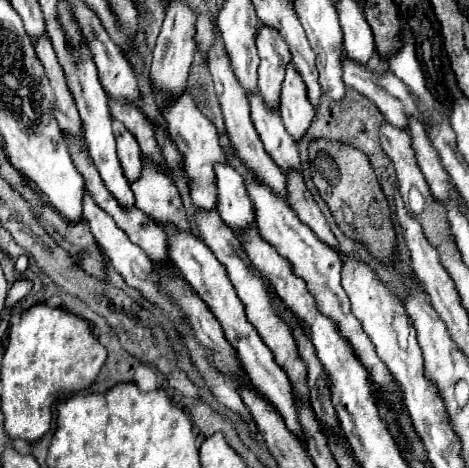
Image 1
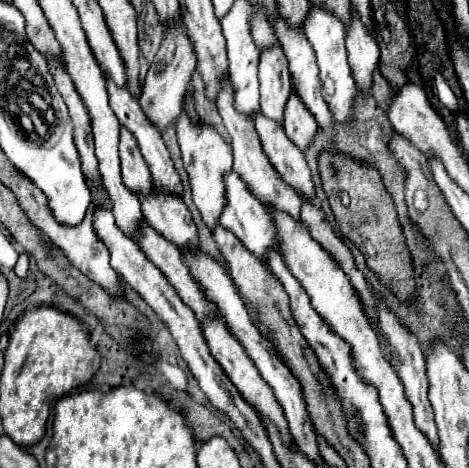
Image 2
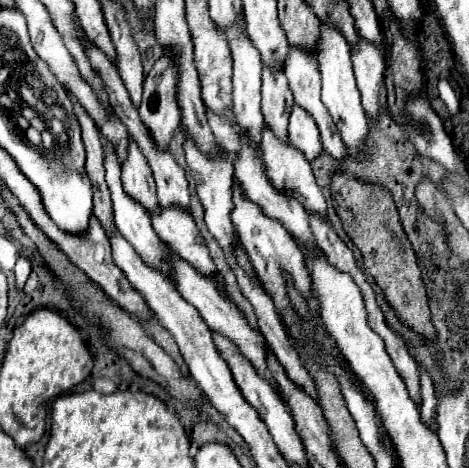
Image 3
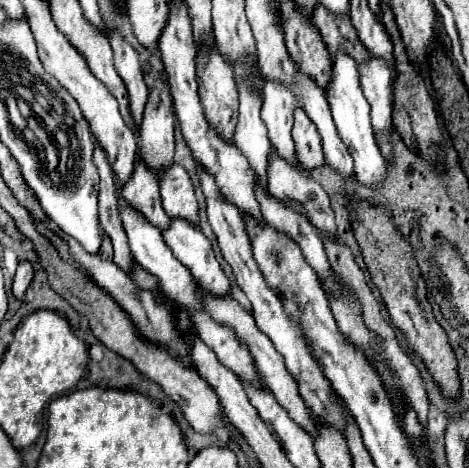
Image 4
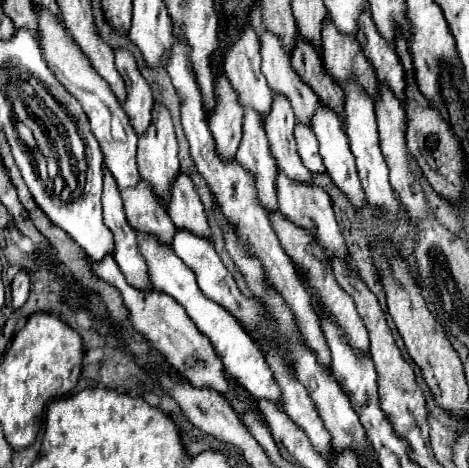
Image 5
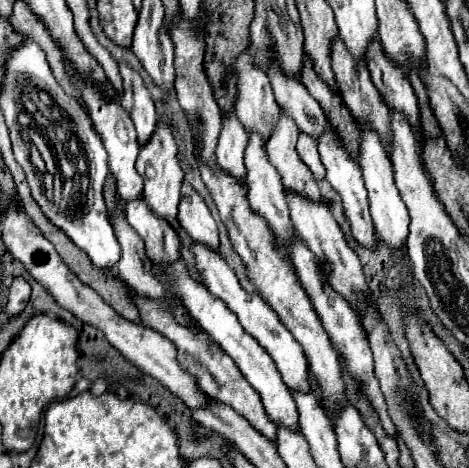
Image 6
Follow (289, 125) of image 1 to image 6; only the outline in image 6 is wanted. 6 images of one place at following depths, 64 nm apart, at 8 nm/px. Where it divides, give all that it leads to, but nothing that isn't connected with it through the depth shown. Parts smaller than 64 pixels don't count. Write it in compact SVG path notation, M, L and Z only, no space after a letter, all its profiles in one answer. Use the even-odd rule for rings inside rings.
M300 132L296 150L298 150L298 154L300 154L302 162L304 162L304 164L310 168L310 172L314 174L314 178L316 178L316 180L320 180L320 178L324 178L326 168L324 168L324 166L322 166L322 162L320 162L320 154L318 154L316 146L318 146L318 142L316 142L312 136L308 136L308 134Z

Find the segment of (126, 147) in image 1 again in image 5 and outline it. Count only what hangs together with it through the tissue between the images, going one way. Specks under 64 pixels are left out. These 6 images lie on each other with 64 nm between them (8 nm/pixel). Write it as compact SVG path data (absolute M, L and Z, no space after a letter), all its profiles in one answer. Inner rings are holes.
M140 180L136 186L122 190L124 200L124 212L128 216L128 222L148 234L154 234L160 238L160 242L170 244L176 226L168 218L164 206L160 204L160 198L144 180Z

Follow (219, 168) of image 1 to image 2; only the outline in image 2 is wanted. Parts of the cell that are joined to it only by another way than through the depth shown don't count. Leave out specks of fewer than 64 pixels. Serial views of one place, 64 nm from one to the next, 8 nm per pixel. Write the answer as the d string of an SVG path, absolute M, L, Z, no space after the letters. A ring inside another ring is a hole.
M226 172L224 186L226 186L226 204L220 214L220 224L224 228L228 228L258 258L262 258L266 254L266 250L270 250L270 248L276 250L278 244L276 244L276 236L274 236L274 224L272 224L270 216L266 214L266 208L260 204L260 200L246 188L244 180L240 180L240 176L236 172Z

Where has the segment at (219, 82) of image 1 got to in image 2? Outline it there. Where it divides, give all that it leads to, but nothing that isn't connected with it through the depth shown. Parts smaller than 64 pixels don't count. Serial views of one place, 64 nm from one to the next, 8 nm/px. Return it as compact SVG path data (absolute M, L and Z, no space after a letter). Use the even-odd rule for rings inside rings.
M228 74L220 80L220 92L218 92L216 104L218 104L218 112L220 112L222 120L224 120L224 126L226 126L228 134L230 134L230 138L232 138L234 170L240 174L240 178L246 182L246 186L254 192L254 196L258 196L260 202L264 202L268 206L274 206L274 208L282 208L284 212L288 212L294 218L298 218L300 198L298 198L298 194L296 194L294 188L288 188L288 184L284 184L284 180L280 178L280 174L276 172L276 168L270 164L268 156L262 152L260 138L256 136L256 128L254 128L252 118L248 118L246 114L242 114L242 112L236 110L234 88L232 88L232 80L230 80Z

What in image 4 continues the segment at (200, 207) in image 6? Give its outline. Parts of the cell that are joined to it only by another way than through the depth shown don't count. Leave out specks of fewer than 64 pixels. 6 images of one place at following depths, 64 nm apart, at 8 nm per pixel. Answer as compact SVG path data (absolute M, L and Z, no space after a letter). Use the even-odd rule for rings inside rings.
M170 164L170 168L164 168L158 174L164 212L170 218L184 218L198 224L198 204L186 170L178 164Z

